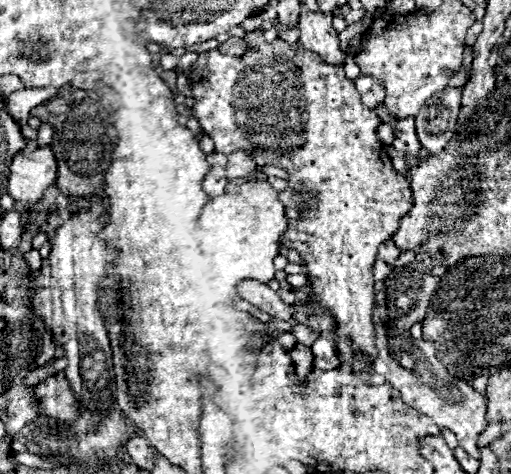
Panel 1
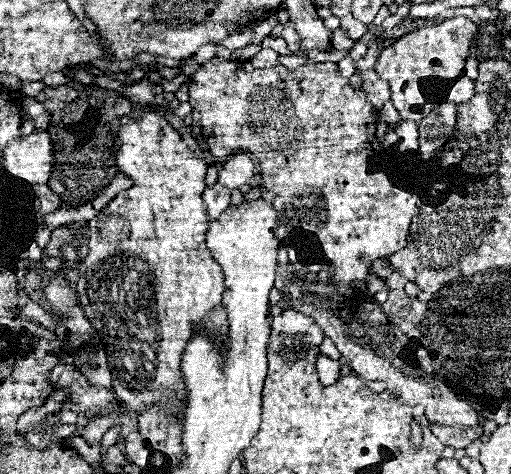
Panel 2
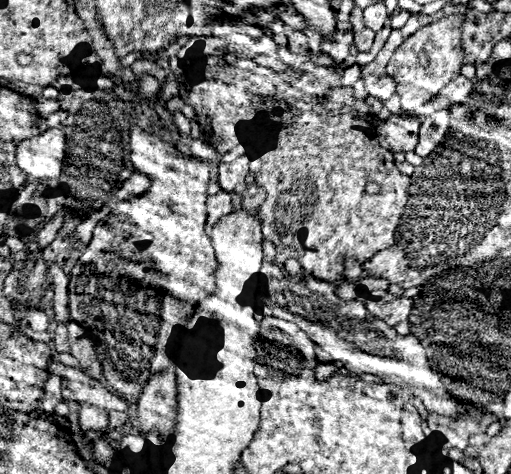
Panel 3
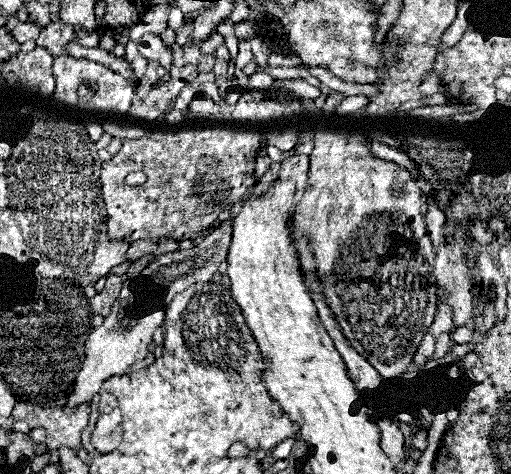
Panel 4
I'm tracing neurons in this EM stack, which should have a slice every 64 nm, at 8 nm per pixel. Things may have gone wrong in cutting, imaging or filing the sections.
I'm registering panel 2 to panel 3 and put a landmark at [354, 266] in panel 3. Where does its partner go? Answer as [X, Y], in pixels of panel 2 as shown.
[373, 266]

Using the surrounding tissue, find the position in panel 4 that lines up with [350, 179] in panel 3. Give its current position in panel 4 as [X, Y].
[159, 173]

